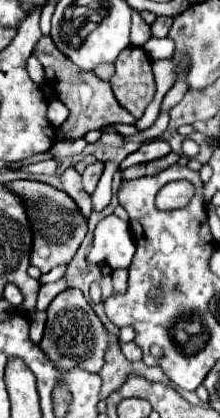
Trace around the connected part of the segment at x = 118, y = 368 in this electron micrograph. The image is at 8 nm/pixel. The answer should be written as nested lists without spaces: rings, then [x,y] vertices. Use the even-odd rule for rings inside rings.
[[[108,334],[108,350],[106,350],[106,356],[104,356],[104,366],[100,370],[100,378],[102,378],[100,399],[106,399],[111,392],[116,391],[118,386],[122,386],[122,382],[126,380],[126,376],[130,372],[140,374],[140,376],[154,380],[154,382],[158,380],[162,384],[168,384],[168,378],[162,374],[162,370],[158,366],[150,368],[144,362],[126,360],[126,356],[118,348],[118,340],[110,338],[110,334]]]

